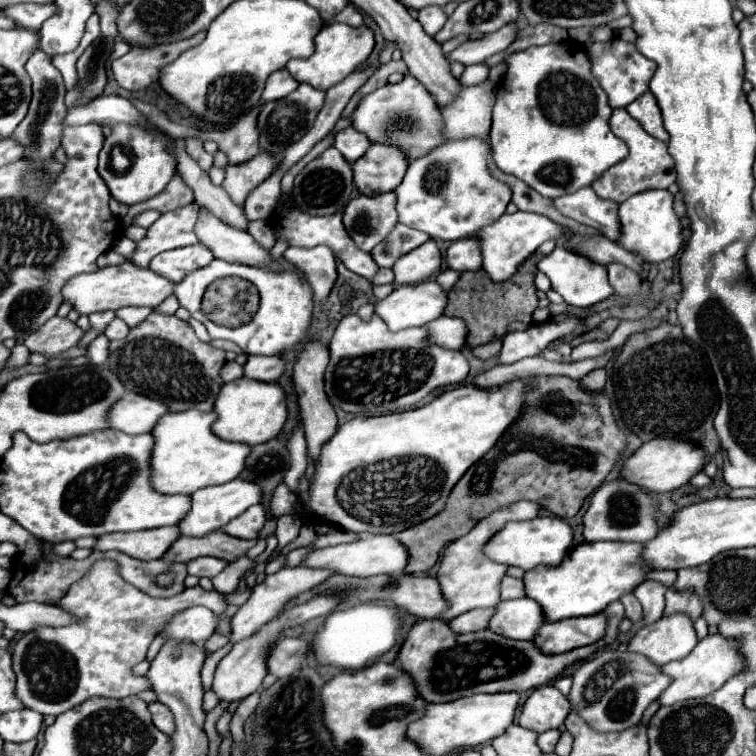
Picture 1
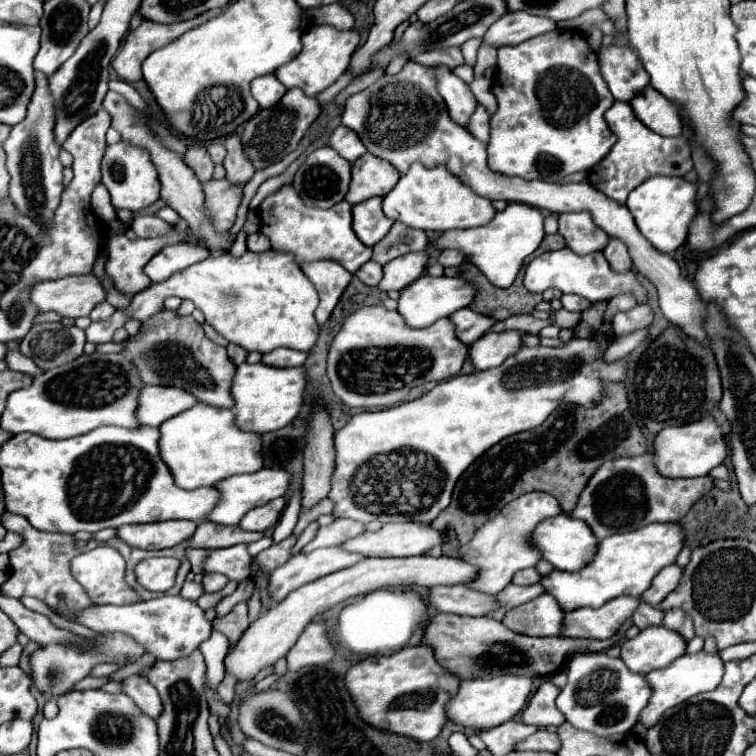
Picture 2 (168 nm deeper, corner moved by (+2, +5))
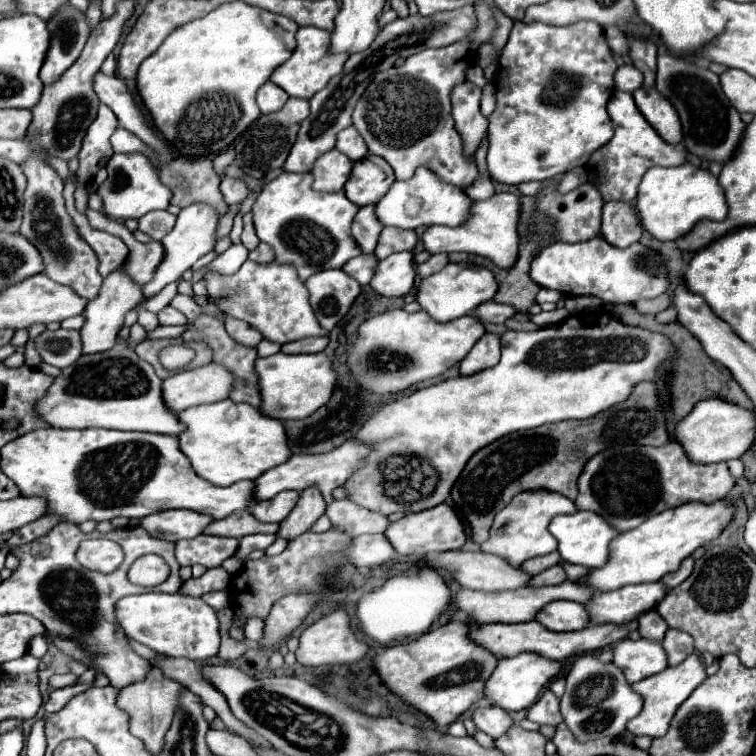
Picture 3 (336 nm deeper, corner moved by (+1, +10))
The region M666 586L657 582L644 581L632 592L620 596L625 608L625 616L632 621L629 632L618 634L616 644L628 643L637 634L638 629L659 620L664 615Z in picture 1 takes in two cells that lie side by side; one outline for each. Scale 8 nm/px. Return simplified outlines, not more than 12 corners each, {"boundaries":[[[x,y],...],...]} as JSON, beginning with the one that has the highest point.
{"boundaries":[[[652,581],[636,586],[633,594],[642,617],[629,632],[618,634],[616,644],[630,642],[638,629],[664,615],[666,586]],[[632,592],[620,596],[625,616],[642,617],[642,606]]]}

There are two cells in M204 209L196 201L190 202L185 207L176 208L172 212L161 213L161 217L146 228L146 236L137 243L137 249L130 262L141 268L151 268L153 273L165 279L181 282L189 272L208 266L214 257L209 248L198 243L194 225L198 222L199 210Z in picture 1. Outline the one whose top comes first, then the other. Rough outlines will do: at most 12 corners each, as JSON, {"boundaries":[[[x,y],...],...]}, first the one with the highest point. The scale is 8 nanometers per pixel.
{"boundaries":[[[196,201],[146,228],[130,262],[147,268],[166,250],[198,243]],[[201,243],[166,250],[149,268],[181,282],[214,257]]]}

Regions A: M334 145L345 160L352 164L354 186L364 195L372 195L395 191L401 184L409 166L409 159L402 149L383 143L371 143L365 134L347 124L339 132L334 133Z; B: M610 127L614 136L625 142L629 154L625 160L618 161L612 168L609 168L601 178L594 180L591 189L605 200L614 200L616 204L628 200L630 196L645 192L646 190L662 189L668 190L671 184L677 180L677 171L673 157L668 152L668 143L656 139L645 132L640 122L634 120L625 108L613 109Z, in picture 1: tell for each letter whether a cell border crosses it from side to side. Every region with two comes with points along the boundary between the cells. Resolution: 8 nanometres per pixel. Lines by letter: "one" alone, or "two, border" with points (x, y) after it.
A: two, border (372, 143), (362, 155), (352, 165)
B: one

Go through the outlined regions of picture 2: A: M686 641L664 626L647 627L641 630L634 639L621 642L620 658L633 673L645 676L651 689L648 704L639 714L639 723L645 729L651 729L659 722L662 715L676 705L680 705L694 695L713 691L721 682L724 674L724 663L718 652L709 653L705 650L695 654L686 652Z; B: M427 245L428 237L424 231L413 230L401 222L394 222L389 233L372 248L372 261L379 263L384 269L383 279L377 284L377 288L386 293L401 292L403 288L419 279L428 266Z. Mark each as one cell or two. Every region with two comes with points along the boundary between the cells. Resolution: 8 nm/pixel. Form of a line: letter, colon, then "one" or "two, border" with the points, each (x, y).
A: two, border (685, 651), (667, 666), (651, 670), (645, 676)
B: two, border (425, 250), (399, 255), (383, 266)

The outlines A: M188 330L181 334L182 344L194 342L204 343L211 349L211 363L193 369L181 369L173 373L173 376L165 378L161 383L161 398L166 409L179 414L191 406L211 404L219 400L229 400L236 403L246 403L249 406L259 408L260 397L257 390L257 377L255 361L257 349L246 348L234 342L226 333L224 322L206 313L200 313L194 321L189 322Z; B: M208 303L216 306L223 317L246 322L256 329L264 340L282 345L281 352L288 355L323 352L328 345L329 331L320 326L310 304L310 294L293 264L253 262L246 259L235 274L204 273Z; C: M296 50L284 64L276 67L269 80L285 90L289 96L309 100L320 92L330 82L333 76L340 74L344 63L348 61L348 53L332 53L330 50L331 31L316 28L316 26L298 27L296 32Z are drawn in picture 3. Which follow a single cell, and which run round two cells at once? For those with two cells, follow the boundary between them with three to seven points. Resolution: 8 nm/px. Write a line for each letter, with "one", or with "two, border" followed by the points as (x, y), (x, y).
A: two, border (211, 363), (221, 365), (231, 374), (231, 389), (228, 392), (228, 396)
B: two, border (326, 337), (303, 337), (294, 341), (287, 341), (282, 345)
C: one

